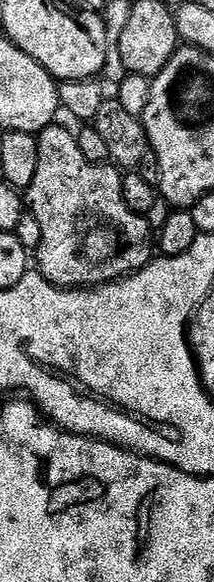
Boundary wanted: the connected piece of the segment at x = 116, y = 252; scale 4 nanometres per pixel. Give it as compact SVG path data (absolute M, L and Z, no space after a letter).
M52 126L38 133L39 157L37 158L37 175L25 190L25 200L29 205L30 215L37 218L41 226L41 246L37 249L39 264L37 271L49 283L59 288L86 288L110 284L124 276L132 276L152 263L153 230L146 216L139 216L129 206L125 206L123 197L124 173L116 165L94 164L81 154L75 136L67 133L60 126Z

